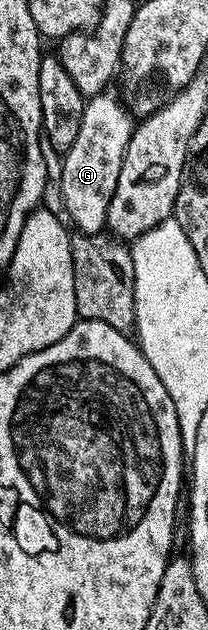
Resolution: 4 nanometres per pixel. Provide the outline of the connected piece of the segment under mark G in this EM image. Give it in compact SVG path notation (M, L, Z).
M100 92L84 103L81 130L71 149L62 157L59 192L63 195L63 208L67 211L66 219L72 225L75 223L83 234L99 234L107 228L109 202L113 202L117 178L121 178L121 162L133 131L128 105L124 101L122 104L113 92Z

